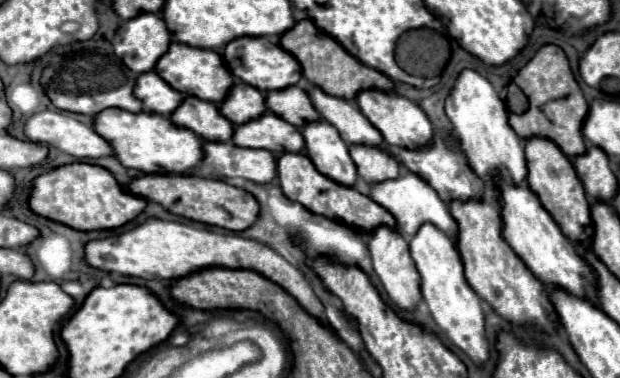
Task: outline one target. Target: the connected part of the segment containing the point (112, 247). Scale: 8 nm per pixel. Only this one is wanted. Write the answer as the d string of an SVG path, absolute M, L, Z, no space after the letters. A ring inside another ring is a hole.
M149 219L147 223L119 237L109 237L109 239L103 239L103 243L99 241L99 243L87 245L85 257L91 267L97 267L109 273L133 275L141 279L181 279L207 267L249 269L281 285L289 295L297 299L297 303L309 315L313 315L325 327L329 327L329 321L325 317L325 307L319 301L319 297L313 293L303 273L297 267L293 267L289 261L285 261L281 255L277 255L273 249L253 239L243 239L237 235L223 235L209 229L195 229L191 225L177 223L177 221Z

